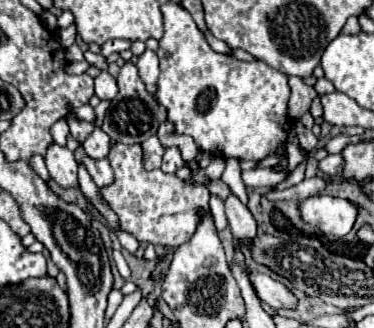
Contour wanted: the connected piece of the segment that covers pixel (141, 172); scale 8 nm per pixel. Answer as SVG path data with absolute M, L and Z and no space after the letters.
M115 144L107 154L107 160L113 168L113 184L99 188L99 196L117 214L121 230L133 234L141 242L171 248L177 248L191 238L201 220L195 210L209 206L207 186L191 186L175 174L145 170L139 144Z

